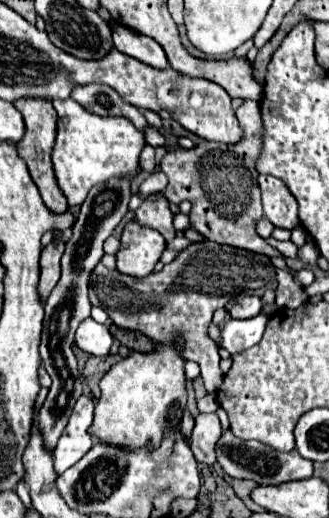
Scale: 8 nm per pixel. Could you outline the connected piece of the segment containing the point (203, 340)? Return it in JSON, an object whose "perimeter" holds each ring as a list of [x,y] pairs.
{"perimeter":[[[208,239],[202,243],[192,243],[188,249],[180,251],[180,255],[164,265],[160,273],[150,273],[144,279],[134,279],[122,275],[116,269],[108,269],[98,263],[90,273],[90,303],[94,307],[102,307],[112,323],[120,329],[140,331],[148,335],[156,343],[174,343],[176,335],[184,341],[180,355],[186,361],[196,361],[200,365],[200,375],[204,379],[204,387],[208,393],[216,393],[224,375],[218,367],[220,355],[216,343],[208,337],[208,325],[212,321],[212,313],[218,307],[228,305],[238,293],[244,289],[260,289],[270,287],[276,281],[276,271],[270,265],[266,255],[240,251],[236,247],[210,243]]]}

